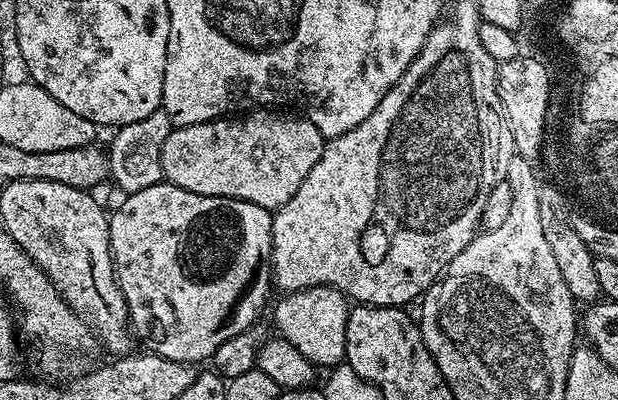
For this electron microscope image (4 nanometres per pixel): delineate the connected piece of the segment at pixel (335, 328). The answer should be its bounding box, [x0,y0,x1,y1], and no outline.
[273,287,351,369]

